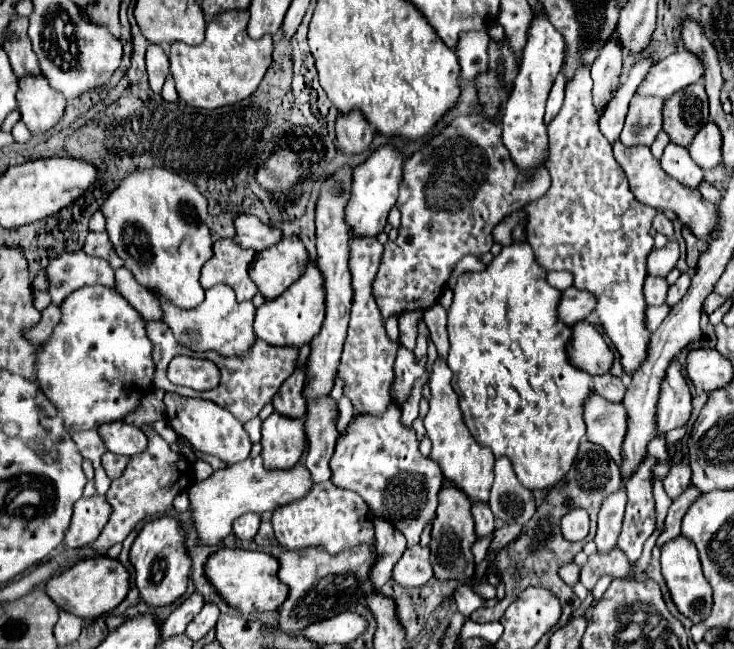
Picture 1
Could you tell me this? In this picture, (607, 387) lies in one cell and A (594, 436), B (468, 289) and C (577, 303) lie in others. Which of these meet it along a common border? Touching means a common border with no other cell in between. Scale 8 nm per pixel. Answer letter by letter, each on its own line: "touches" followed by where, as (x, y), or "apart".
A: touches (606, 399)
B: touches (590, 385)
C: apart

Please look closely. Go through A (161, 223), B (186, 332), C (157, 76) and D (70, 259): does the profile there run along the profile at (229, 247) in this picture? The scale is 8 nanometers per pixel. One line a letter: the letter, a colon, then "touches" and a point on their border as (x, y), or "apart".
A: touches (203, 266)
B: touches (232, 291)
C: apart
D: apart

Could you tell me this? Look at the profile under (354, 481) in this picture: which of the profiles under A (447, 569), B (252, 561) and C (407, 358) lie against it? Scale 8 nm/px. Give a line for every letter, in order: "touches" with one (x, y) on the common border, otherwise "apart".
A: touches (437, 500)
B: apart
C: touches (396, 403)

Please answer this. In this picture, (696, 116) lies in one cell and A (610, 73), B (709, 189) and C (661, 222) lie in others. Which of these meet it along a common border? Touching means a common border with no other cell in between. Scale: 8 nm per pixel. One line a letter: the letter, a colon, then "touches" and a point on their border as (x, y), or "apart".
A: apart
B: apart
C: apart

